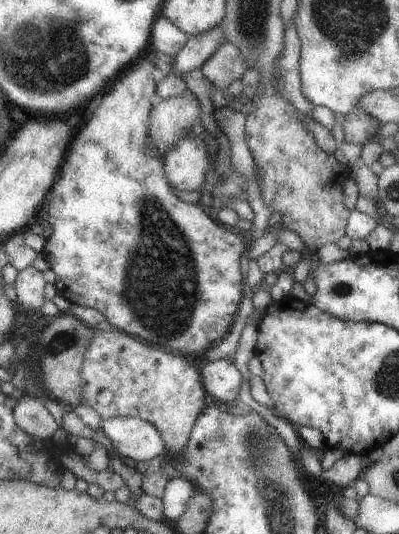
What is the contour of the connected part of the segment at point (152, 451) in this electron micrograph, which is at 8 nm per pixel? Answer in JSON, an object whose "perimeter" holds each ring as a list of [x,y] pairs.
{"perimeter":[[[122,415],[104,419],[99,428],[110,440],[118,456],[142,461],[163,455],[164,445],[152,423]]]}

